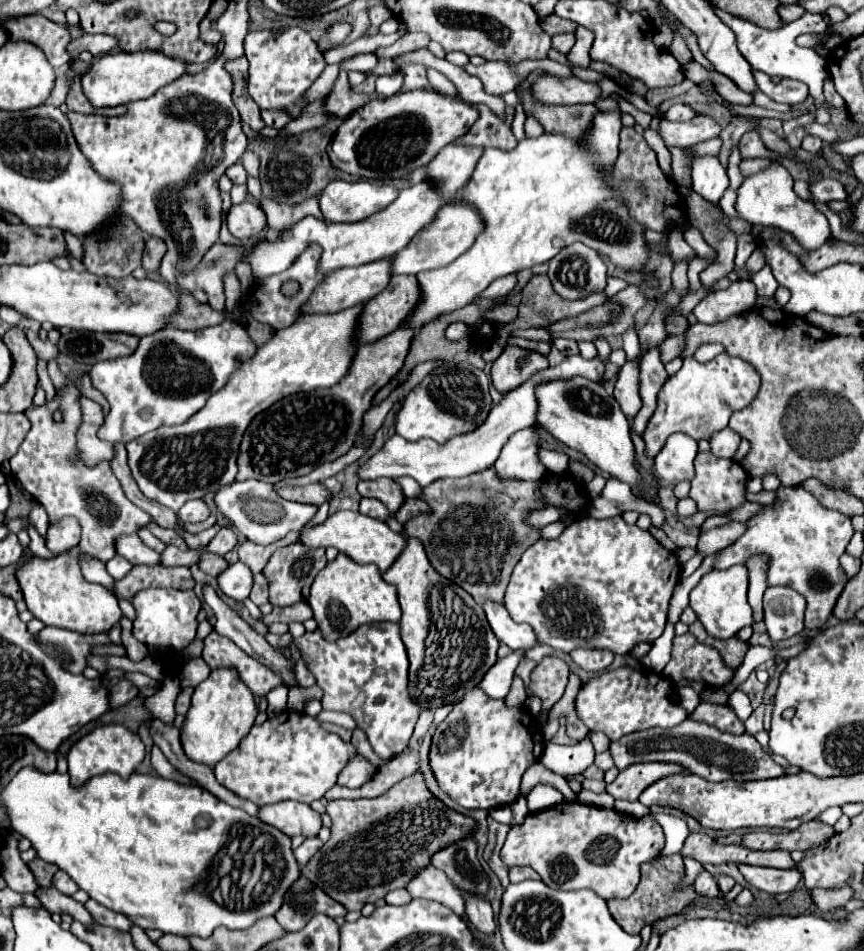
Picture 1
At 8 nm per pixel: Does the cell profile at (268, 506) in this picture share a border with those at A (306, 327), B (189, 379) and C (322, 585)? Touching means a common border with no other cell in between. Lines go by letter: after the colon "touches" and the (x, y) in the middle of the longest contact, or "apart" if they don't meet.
A: touches (225, 485)
B: apart
C: apart

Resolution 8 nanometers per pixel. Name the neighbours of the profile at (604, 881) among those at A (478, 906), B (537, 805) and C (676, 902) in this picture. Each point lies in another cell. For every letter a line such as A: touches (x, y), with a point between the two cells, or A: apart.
A: apart
B: touches (548, 807)
C: touches (638, 882)

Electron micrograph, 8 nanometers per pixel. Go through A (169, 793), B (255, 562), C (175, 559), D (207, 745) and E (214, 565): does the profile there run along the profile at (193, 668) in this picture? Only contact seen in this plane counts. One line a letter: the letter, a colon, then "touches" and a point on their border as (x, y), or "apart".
A: apart
B: apart
C: apart
D: touches (204, 678)
E: apart

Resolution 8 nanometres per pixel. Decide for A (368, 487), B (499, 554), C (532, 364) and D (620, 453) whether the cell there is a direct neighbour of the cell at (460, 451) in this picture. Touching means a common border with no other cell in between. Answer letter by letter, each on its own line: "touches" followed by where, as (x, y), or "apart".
A: touches (378, 478)
B: touches (456, 478)
C: touches (526, 381)
D: touches (557, 379)

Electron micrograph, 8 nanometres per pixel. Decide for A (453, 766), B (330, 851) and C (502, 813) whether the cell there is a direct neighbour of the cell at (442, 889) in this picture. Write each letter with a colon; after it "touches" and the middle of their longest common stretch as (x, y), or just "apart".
A: apart
B: touches (416, 875)
C: apart

